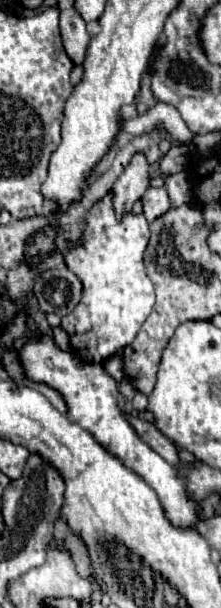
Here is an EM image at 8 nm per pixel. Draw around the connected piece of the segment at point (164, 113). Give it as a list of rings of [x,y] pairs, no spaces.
[[[157,103],[153,105],[145,115],[135,117],[135,119],[123,119],[123,131],[129,133],[151,133],[163,129],[177,145],[191,145],[193,133],[181,119],[179,111],[173,105],[167,103]]]

